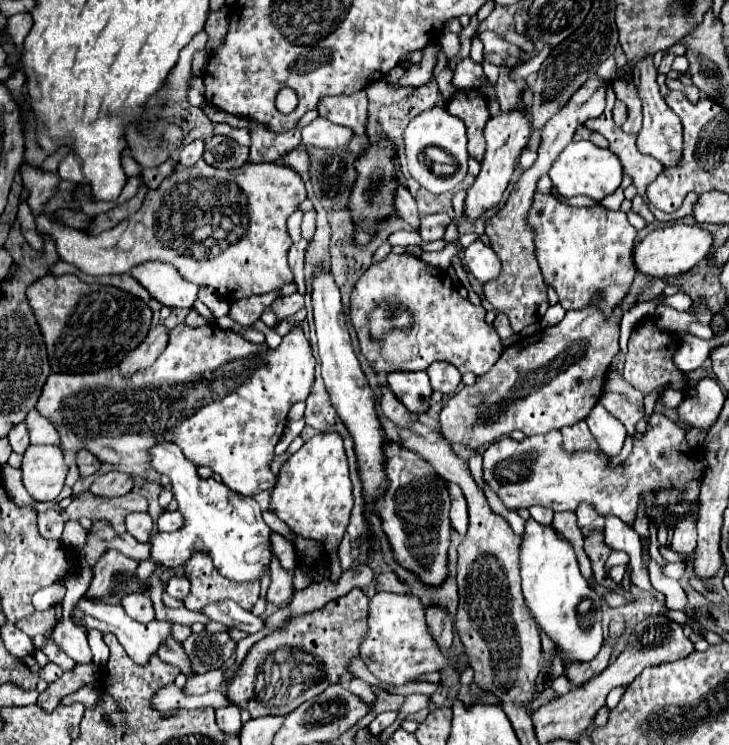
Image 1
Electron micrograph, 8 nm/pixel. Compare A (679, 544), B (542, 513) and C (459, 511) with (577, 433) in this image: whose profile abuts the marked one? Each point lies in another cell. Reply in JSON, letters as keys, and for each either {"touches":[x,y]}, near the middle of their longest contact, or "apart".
{"A":"apart","B":"apart","C":"apart"}

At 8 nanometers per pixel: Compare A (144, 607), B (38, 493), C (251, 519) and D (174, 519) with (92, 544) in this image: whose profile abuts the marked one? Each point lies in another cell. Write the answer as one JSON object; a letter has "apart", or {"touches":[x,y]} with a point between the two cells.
{"A":"apart","B":"apart","C":{"touches":[148,554]},"D":"apart"}

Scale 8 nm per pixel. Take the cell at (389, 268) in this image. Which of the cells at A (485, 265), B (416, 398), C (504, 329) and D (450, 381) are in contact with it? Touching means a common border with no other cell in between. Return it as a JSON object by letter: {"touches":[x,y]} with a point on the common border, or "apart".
{"A":"apart","B":{"touches":[404,371]},"C":{"touches":[496,331]},"D":{"touches":[448,363]}}

